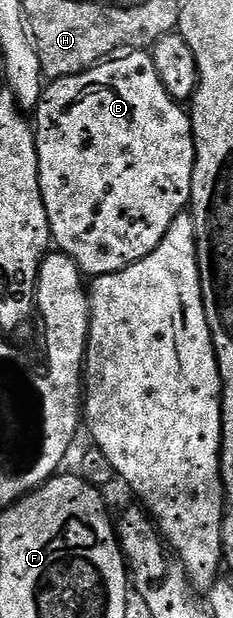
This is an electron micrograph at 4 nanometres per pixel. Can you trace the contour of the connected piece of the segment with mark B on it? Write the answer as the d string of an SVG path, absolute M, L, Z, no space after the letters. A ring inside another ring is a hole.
M128 51L123 55L105 59L84 73L57 77L51 83L45 84L44 94L40 96L40 102L34 111L34 128L38 147L38 175L42 187L42 199L46 203L46 215L50 219L52 240L55 248L80 268L81 274L95 279L102 275L120 273L126 267L138 263L146 255L150 255L150 251L154 251L158 243L162 243L174 219L178 219L178 215L189 208L192 200L192 176L196 162L192 119L189 110L181 102L174 100L166 91L166 87L162 87L162 79L158 75L158 67L154 67L151 52Z

